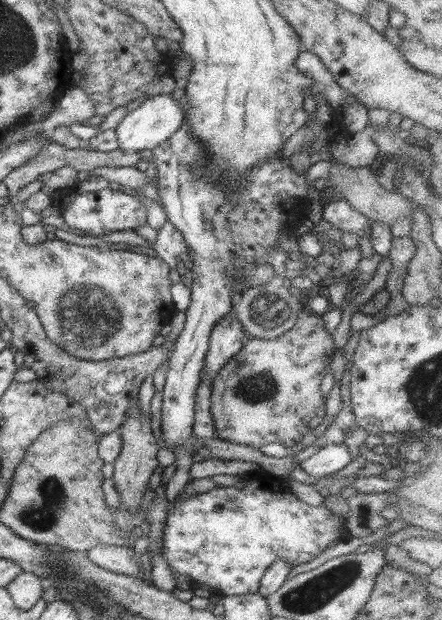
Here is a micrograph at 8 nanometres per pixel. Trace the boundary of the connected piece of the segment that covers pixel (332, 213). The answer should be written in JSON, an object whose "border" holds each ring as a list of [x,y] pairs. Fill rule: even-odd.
{"border":[[[336,201],[324,203],[322,210],[322,219],[341,229],[341,231],[349,231],[354,235],[362,238],[365,234],[366,225],[372,224],[370,218],[363,213],[356,211],[346,201]]]}

